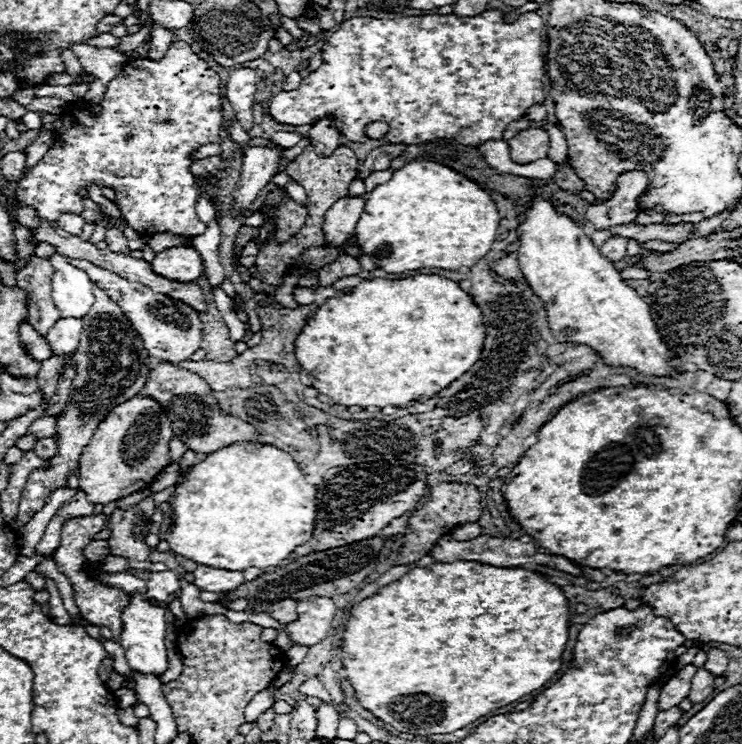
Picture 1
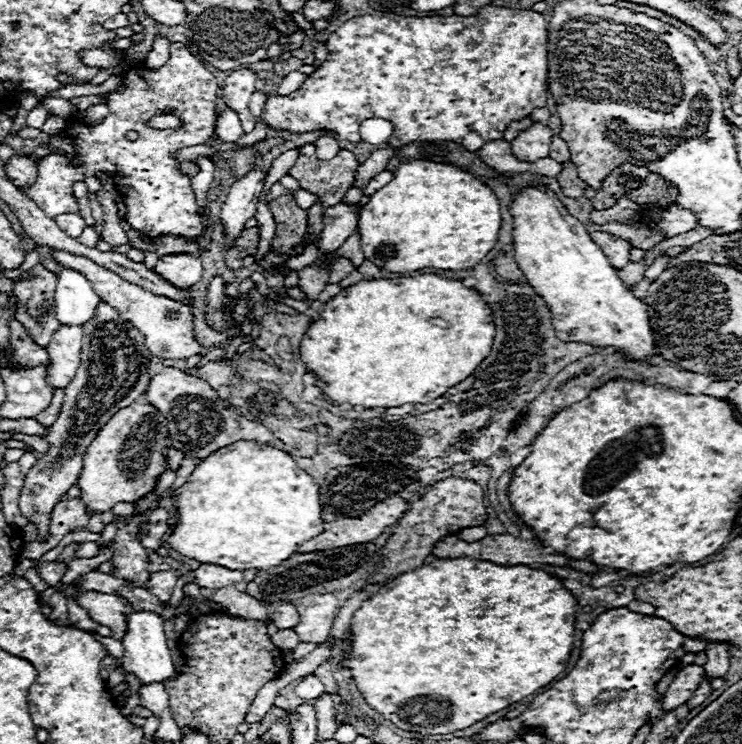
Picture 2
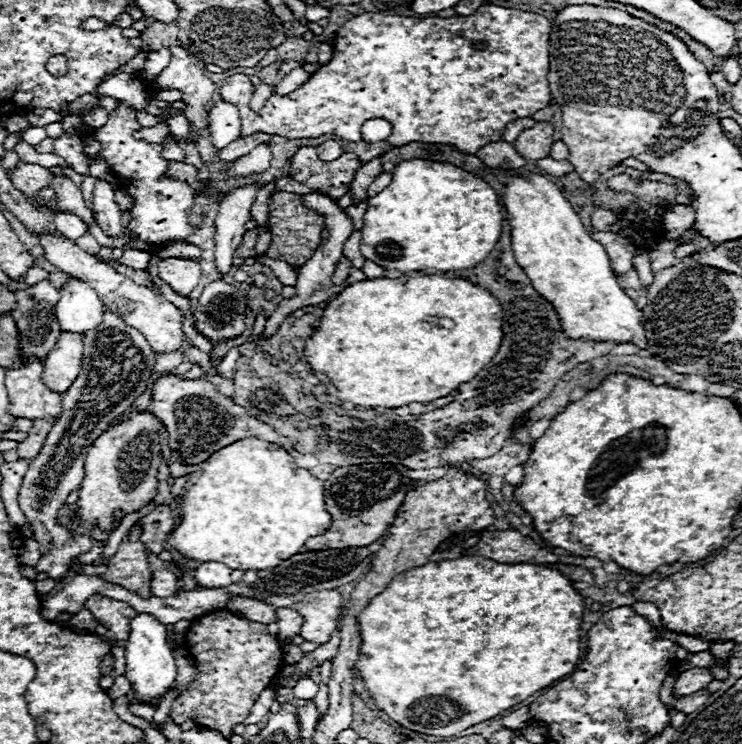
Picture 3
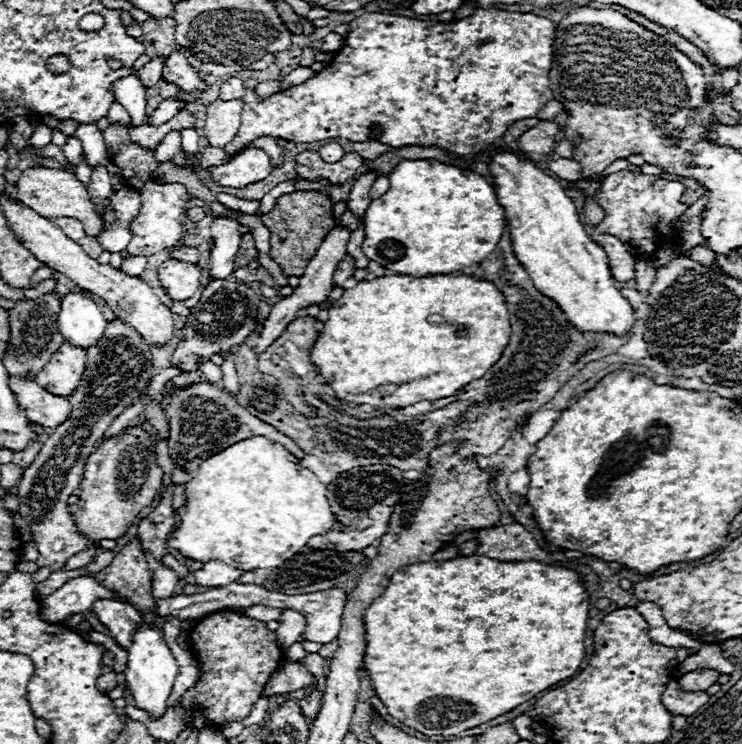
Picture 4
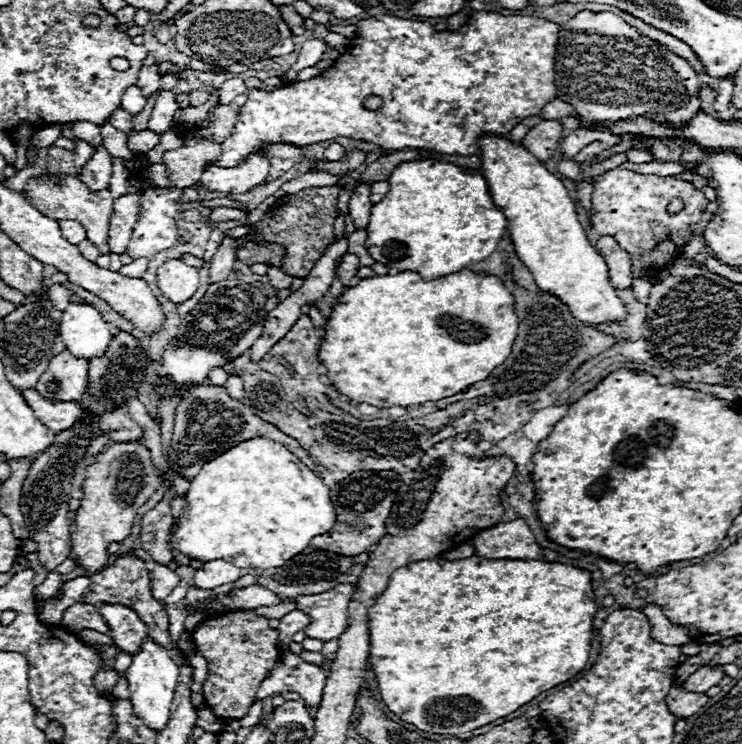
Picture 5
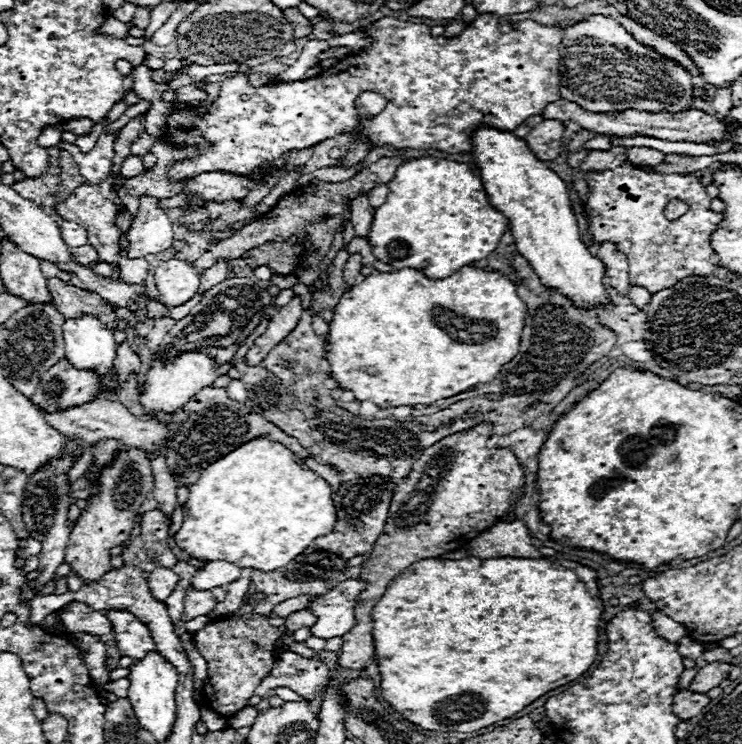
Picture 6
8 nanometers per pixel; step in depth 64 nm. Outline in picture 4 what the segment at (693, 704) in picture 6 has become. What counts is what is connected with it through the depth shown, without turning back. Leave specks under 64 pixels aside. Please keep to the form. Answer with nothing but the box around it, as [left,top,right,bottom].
[662,679,710,716]

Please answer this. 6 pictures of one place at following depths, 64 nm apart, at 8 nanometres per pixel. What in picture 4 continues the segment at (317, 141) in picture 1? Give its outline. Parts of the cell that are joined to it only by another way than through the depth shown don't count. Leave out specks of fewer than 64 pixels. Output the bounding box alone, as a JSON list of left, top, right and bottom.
[318,142,344,162]

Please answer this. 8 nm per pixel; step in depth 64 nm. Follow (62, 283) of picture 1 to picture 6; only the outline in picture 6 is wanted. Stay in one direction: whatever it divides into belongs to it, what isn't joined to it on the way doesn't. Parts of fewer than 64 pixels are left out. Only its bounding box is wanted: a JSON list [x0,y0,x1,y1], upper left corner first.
[62,314,114,372]

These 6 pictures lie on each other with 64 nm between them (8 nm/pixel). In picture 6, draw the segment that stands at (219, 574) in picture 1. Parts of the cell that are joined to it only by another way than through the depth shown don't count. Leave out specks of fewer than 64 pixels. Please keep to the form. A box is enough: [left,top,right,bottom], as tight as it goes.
[192,560,240,590]

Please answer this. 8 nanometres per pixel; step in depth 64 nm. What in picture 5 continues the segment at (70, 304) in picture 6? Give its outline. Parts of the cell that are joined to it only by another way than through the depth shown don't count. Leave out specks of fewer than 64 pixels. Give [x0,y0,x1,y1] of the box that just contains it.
[46,284,82,310]

